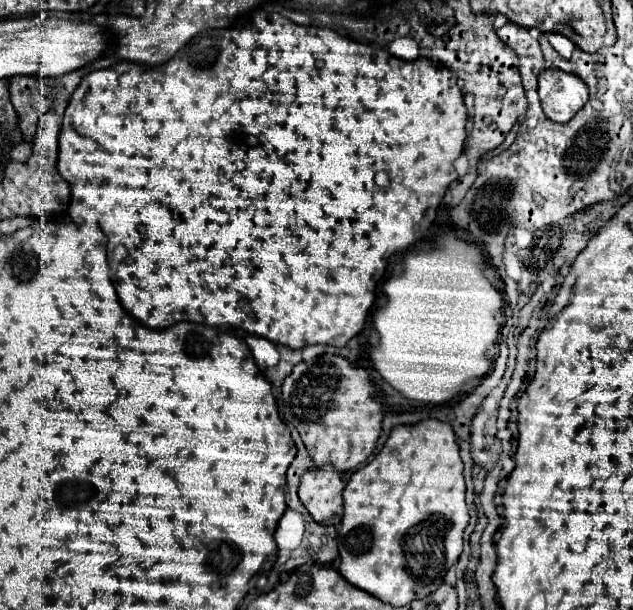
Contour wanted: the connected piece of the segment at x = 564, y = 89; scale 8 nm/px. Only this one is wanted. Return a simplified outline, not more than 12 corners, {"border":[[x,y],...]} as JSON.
{"border":[[556,67],[538,75],[548,119],[568,123],[588,101],[582,79]]}

